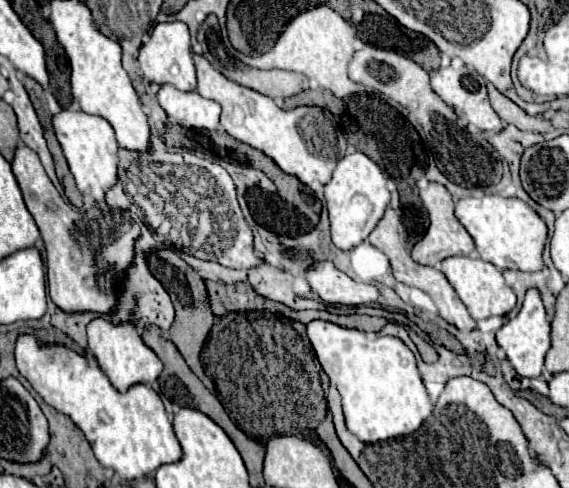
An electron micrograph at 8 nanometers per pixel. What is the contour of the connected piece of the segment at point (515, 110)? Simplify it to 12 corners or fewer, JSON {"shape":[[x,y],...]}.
{"shape":[[491,83],[489,99],[495,113],[521,131],[547,133],[551,123],[527,115]]}

